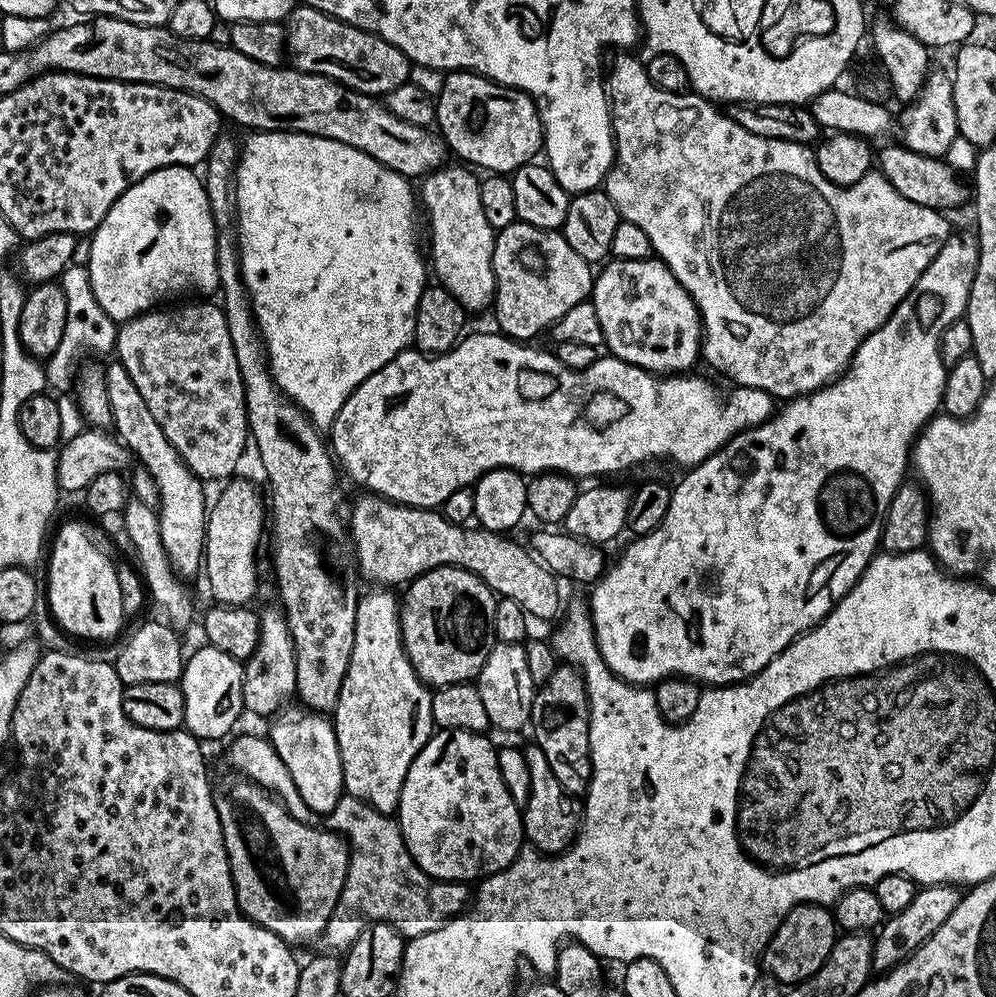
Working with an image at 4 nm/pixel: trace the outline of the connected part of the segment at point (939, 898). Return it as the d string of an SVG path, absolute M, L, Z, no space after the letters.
M930 884L921 887L914 894L914 902L906 906L906 910L891 913L880 925L874 936L872 947L872 971L876 974L891 972L897 964L907 960L928 941L939 928L944 925L946 918L958 910L962 892L955 884Z

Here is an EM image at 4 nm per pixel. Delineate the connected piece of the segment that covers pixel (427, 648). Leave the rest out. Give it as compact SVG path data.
M449 566L431 568L407 585L404 600L400 604L400 636L404 640L404 653L416 671L416 677L433 689L451 684L466 684L479 677L486 658L498 641L494 634L494 606L497 597L491 588L465 568Z

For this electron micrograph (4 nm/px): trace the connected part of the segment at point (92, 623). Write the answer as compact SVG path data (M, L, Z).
M64 524L56 532L52 561L48 564L46 599L57 624L85 642L108 642L126 623L122 610L122 590L118 590L118 574L112 561L92 544L91 535L80 524Z

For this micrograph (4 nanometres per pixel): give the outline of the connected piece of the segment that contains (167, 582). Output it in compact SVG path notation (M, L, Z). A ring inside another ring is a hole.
M129 499L128 505L123 510L124 532L136 551L134 555L138 571L146 585L147 595L164 611L163 619L177 630L185 630L192 624L192 596L184 589L185 581L172 570L172 563L162 546L160 533L160 517L157 509L147 508L136 499Z

